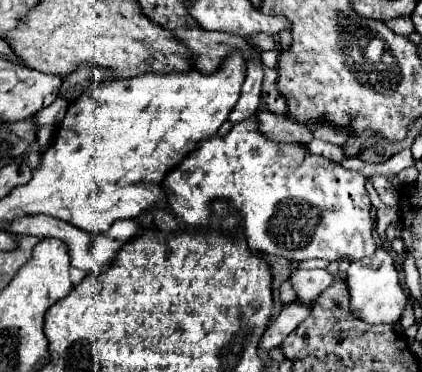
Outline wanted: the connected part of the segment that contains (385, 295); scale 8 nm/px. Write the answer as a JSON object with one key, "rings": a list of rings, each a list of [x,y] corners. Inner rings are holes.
{"rings":[[[382,245],[376,249],[374,255],[352,261],[346,273],[346,285],[350,293],[350,311],[364,323],[378,325],[378,323],[388,323],[394,325],[400,321],[400,315],[406,307],[406,293],[400,287],[400,277],[394,265],[392,253]]]}

